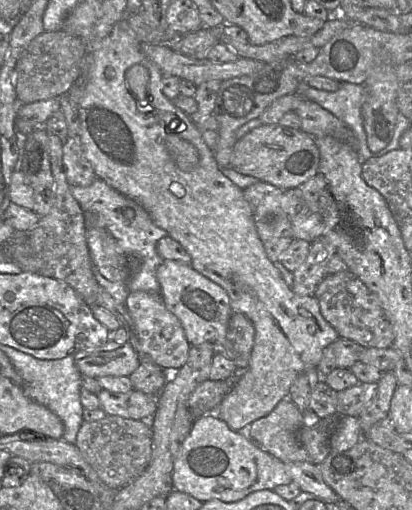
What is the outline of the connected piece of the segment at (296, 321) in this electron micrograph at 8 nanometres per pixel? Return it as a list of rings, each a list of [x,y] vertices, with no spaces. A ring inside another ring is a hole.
[[[125,18],[116,23],[112,31],[101,42],[101,46],[92,53],[87,53],[82,58],[82,72],[78,79],[74,82],[71,89],[66,94],[72,99],[76,105],[79,114],[79,133],[82,150],[87,160],[90,162],[97,179],[104,181],[108,186],[119,192],[120,194],[132,199],[141,205],[150,215],[152,221],[156,226],[166,231],[167,236],[177,241],[184,250],[190,255],[190,266],[203,277],[220,286],[228,295],[232,313],[240,313],[245,315],[253,324],[255,329],[254,346],[251,352],[249,365],[245,370],[237,373],[236,378],[232,382],[229,393],[225,396],[219,407],[216,409],[216,416],[223,420],[231,430],[239,431],[244,427],[251,425],[253,422],[269,415],[276,406],[284,399],[289,399],[291,387],[298,376],[312,368],[317,368],[323,351],[333,342],[339,339],[336,330],[323,318],[320,313],[319,304],[314,296],[298,296],[292,292],[285,282],[280,277],[275,265],[267,258],[264,247],[257,234],[254,220],[253,209],[243,195],[243,190],[234,185],[227,177],[225,177],[220,167],[217,165],[213,151],[204,142],[197,125],[191,120],[190,116],[177,108],[173,102],[168,99],[162,92],[163,73],[161,70],[151,62],[145,54],[141,51],[141,42],[136,38],[134,32],[129,28]],[[135,64],[145,66],[150,75],[147,92],[144,94],[144,99],[137,99],[129,90],[125,73]],[[175,134],[182,139],[190,142],[199,153],[199,162],[197,166],[190,172],[183,172],[177,168],[173,162],[165,145],[165,139],[168,135]]]

